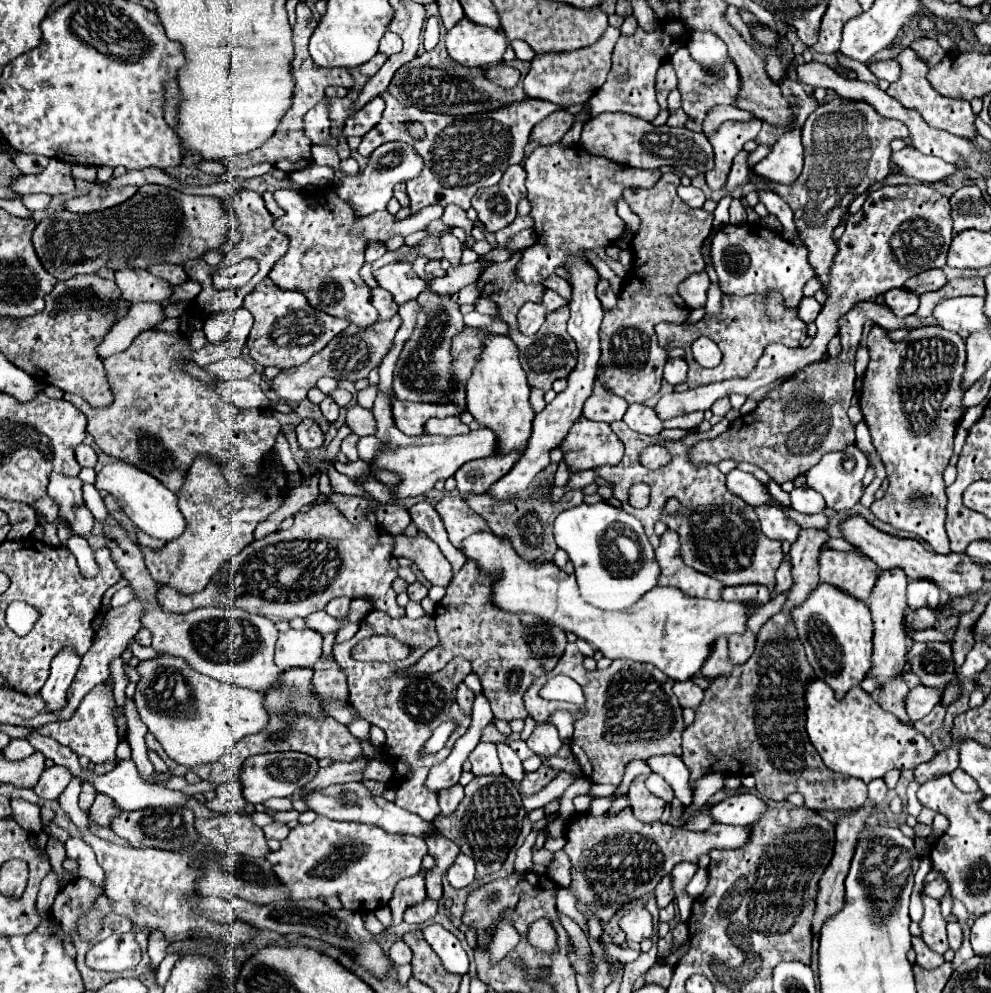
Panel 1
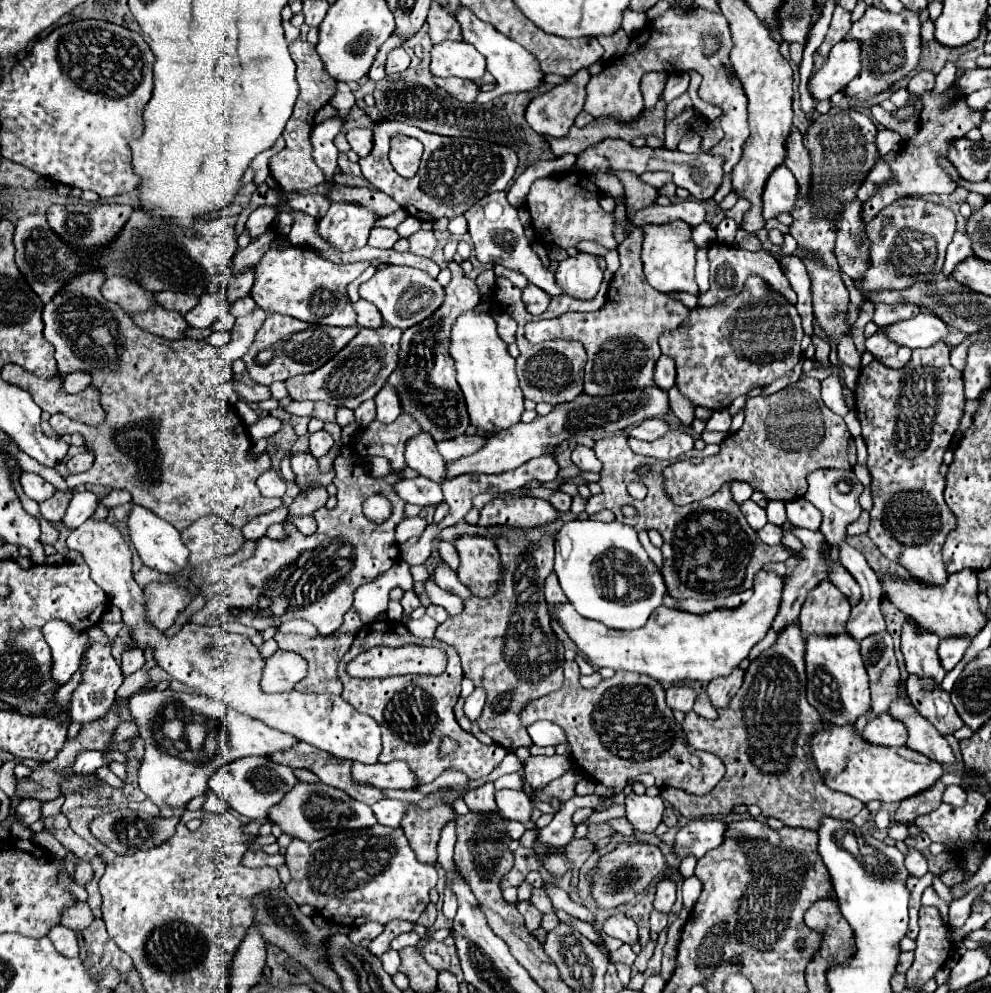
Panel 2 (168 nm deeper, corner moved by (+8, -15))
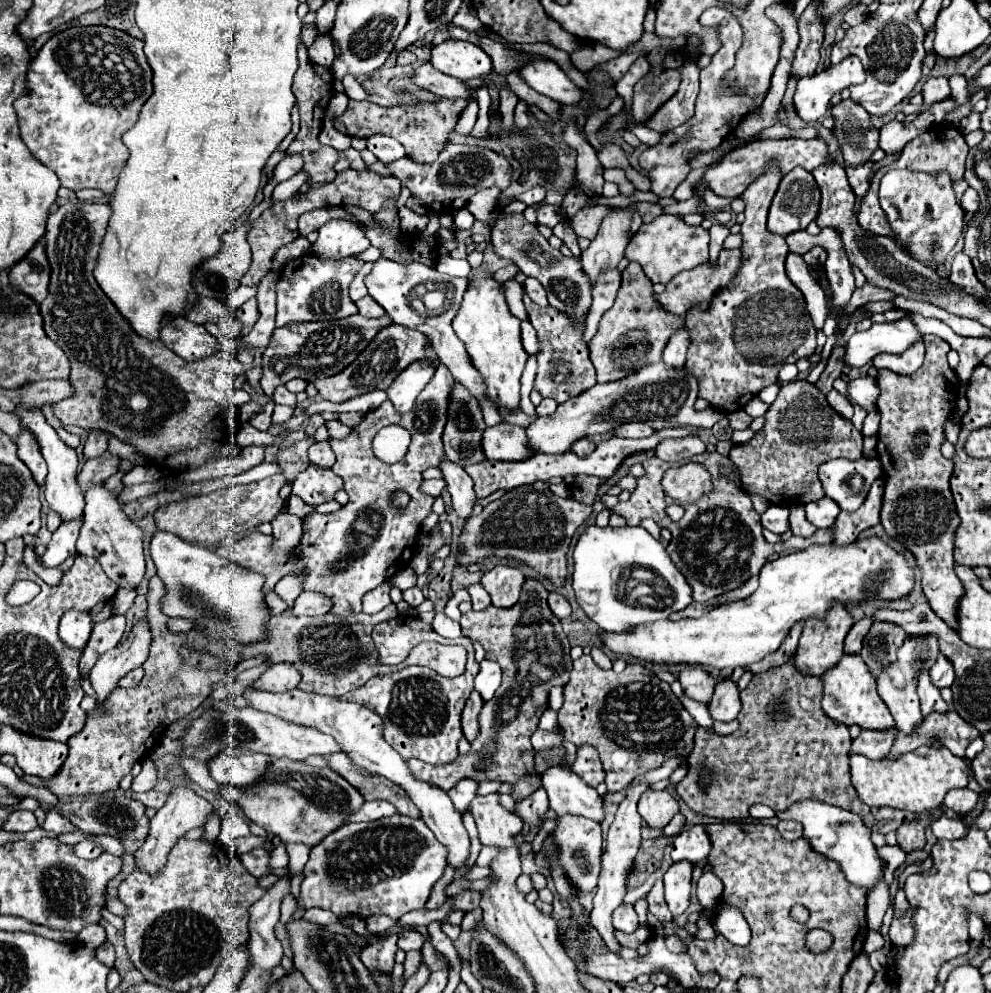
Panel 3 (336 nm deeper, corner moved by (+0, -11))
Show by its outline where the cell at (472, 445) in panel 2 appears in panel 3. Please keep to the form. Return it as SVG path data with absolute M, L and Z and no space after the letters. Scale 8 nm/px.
M500 423L484 431L484 453L496 461L526 461L534 455L534 449L524 427Z

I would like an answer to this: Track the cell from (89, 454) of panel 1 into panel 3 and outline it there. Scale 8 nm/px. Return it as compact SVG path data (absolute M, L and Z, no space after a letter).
M94 431L88 435L86 443L84 443L84 455L90 459L90 457L96 457L96 455L102 455L106 449L108 449L108 433L100 433L100 431Z

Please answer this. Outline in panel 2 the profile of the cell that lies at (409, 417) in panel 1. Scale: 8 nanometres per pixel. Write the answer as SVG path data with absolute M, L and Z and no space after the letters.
M420 431L418 435L410 437L404 443L404 457L406 465L416 469L420 475L436 483L444 481L444 459L440 459L440 453L436 451L436 443L430 433Z

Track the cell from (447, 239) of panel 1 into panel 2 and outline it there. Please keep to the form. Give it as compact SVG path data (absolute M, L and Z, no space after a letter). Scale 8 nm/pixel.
M456 261L448 263L448 269L452 273L452 279L444 287L442 305L430 317L426 317L422 323L404 329L402 339L400 339L400 351L398 351L398 357L400 357L398 367L392 371L392 375L386 381L390 387L396 389L398 397L400 397L402 413L408 413L410 417L414 417L416 423L420 423L420 427L424 431L428 431L434 439L450 439L450 437L456 437L456 435L464 435L466 427L470 425L468 423L468 413L466 413L466 407L464 407L464 397L462 397L460 385L456 383L456 363L450 355L450 329L452 329L452 325L454 325L454 321L458 319L460 313L464 313L468 309L474 309L478 305L480 293L478 293L476 283L470 277L464 277L462 267Z

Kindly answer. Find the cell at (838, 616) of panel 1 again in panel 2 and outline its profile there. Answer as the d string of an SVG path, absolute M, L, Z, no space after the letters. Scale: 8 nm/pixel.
M844 633L844 635L808 635L806 637L806 695L808 703L812 703L818 711L822 721L834 723L834 725L844 725L844 723L854 723L860 715L870 711L870 687L868 687L868 673L860 655L860 643Z

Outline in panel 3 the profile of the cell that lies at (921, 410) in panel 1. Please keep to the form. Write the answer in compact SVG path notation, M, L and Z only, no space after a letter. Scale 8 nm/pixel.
M926 335L924 343L926 359L914 375L880 371L876 379L880 387L878 411L882 415L876 453L886 477L880 519L884 531L914 553L922 571L922 589L934 613L948 627L958 631L958 601L964 595L964 587L954 573L952 549L960 519L948 483L952 459L940 453L944 423L956 407L958 377L946 361L950 345L936 335Z

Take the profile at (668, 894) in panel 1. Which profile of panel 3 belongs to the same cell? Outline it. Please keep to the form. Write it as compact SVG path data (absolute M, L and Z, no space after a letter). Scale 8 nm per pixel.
M678 861L664 873L664 887L666 887L666 903L674 917L682 915L690 905L690 891L692 891L692 869L694 863Z

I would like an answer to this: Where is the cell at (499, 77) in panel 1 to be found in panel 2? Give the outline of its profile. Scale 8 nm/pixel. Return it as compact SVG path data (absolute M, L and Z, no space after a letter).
M448 77L448 79L436 79L438 87L444 87L452 97L460 99L460 101L476 101L476 97L480 95L480 85L476 85L474 81L468 79L458 79L458 77Z

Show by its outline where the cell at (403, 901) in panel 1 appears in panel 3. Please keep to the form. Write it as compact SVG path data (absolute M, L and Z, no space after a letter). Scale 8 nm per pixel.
M390 935L390 937L374 939L368 947L364 947L360 953L360 959L366 965L366 969L372 973L390 975L394 967L394 953L398 949L396 941L398 941L398 935Z

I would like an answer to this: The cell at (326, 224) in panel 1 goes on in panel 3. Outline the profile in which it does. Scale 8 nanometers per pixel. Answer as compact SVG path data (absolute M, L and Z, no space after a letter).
M302 255L286 263L286 267L282 269L282 277L276 283L276 293L278 293L276 327L284 327L290 323L306 323L306 321L342 319L358 313L358 307L348 297L348 285L360 267L362 261L358 261L356 257L342 259L336 263L324 263L314 255Z

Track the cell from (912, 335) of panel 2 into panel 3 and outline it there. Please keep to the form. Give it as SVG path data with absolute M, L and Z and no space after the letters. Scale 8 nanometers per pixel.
M902 317L896 323L874 323L868 331L856 331L850 337L844 347L844 365L860 369L880 353L902 353L916 337L918 331L908 317Z

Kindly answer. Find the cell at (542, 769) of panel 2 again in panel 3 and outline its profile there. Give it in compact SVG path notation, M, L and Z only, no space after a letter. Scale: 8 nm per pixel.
M548 767L542 775L550 809L556 815L578 815L596 823L604 821L604 801L594 787L586 785L574 771L566 767Z

